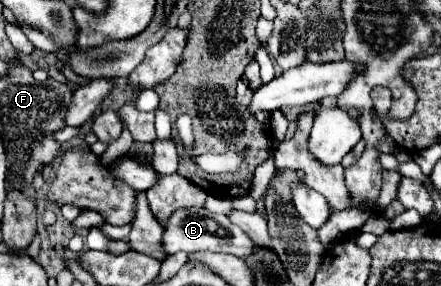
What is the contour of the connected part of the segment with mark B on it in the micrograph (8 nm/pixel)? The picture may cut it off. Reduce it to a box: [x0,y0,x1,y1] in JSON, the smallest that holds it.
[164,209,254,259]

